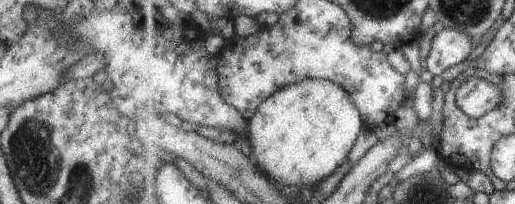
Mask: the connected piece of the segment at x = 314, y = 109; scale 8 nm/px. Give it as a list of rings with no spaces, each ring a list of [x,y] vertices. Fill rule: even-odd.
[[[307,78],[275,92],[250,121],[255,162],[283,185],[317,186],[350,158],[366,125],[352,94],[341,84]]]

